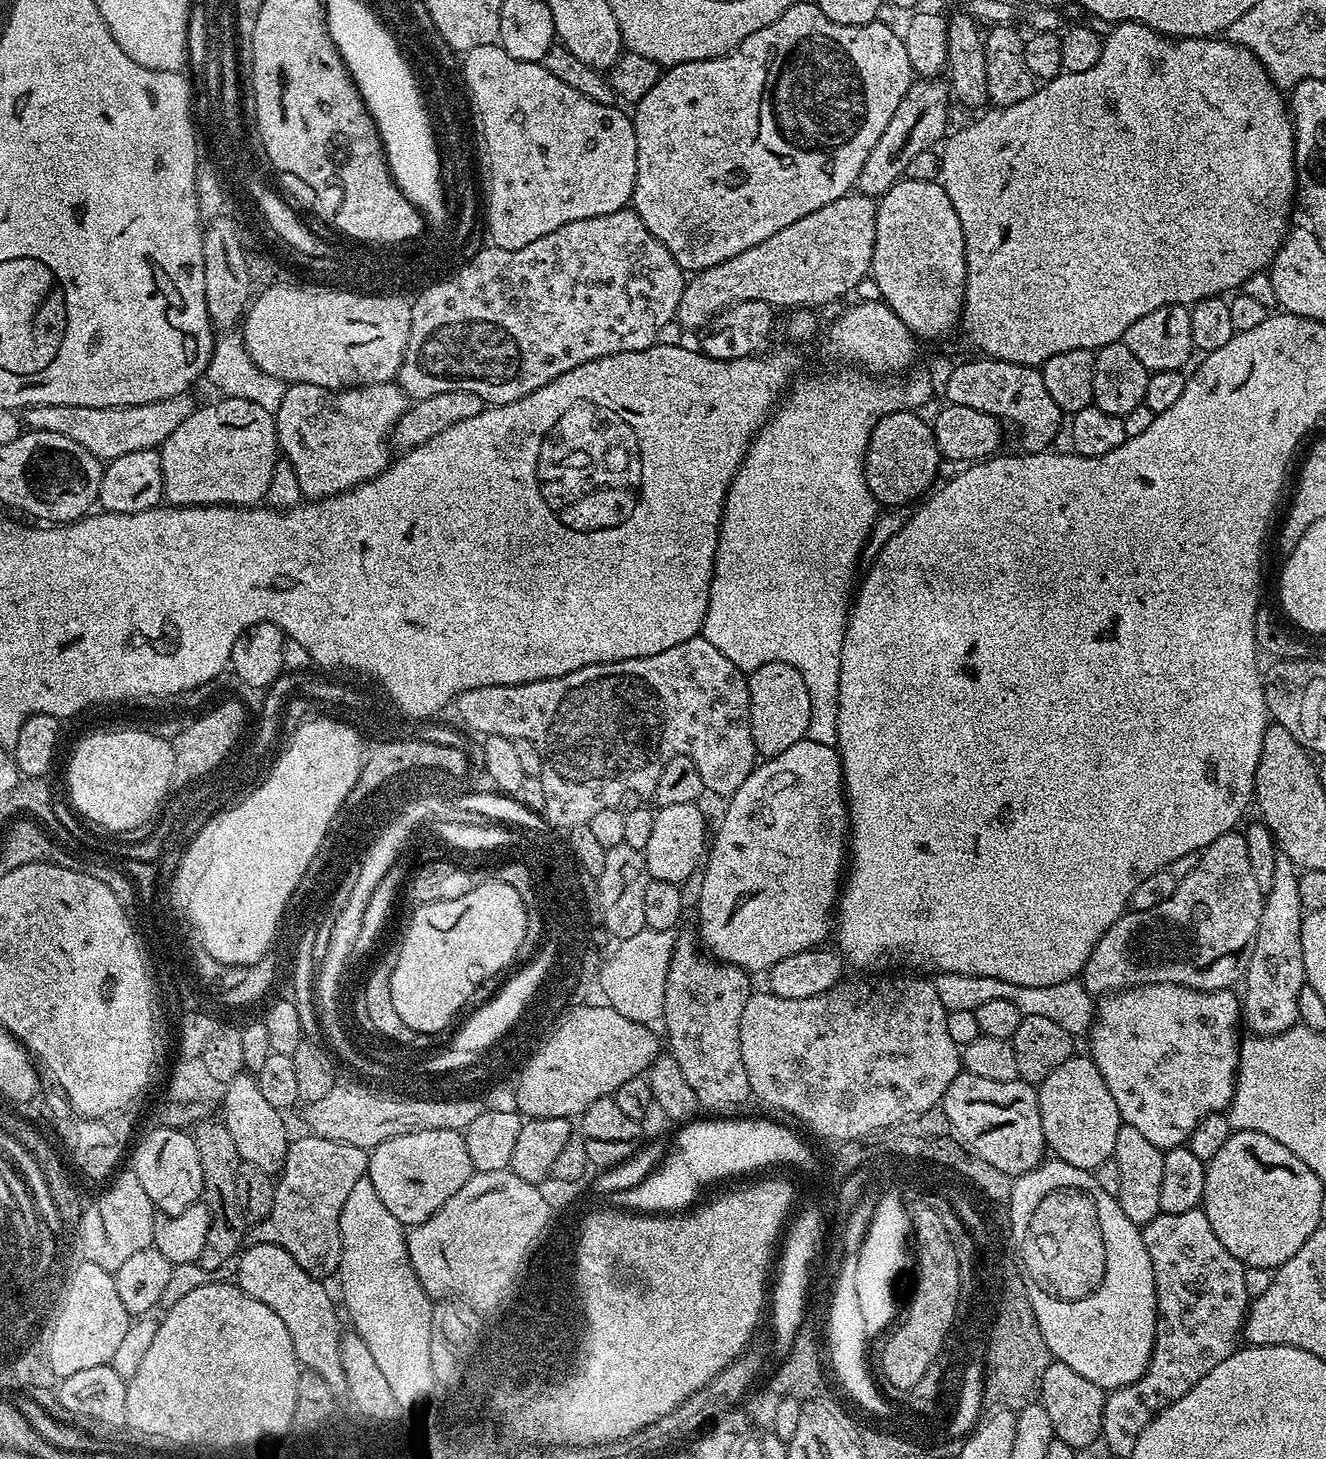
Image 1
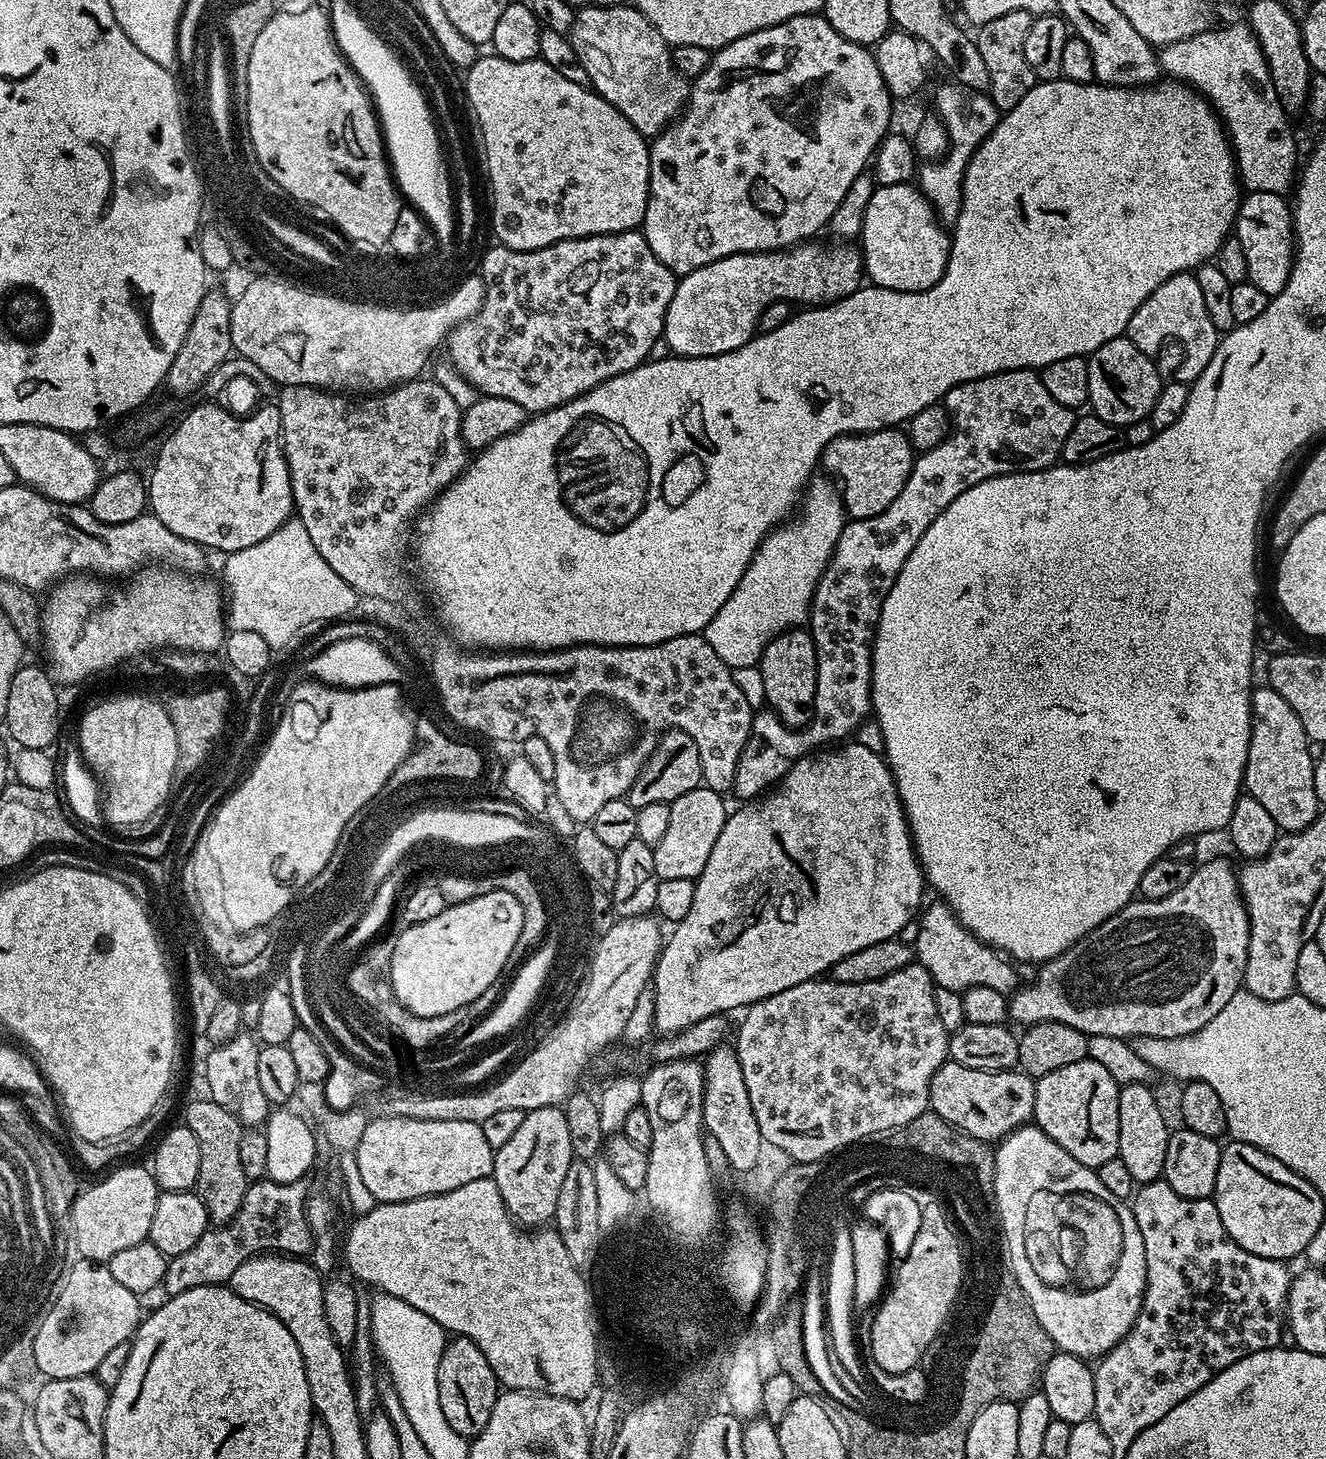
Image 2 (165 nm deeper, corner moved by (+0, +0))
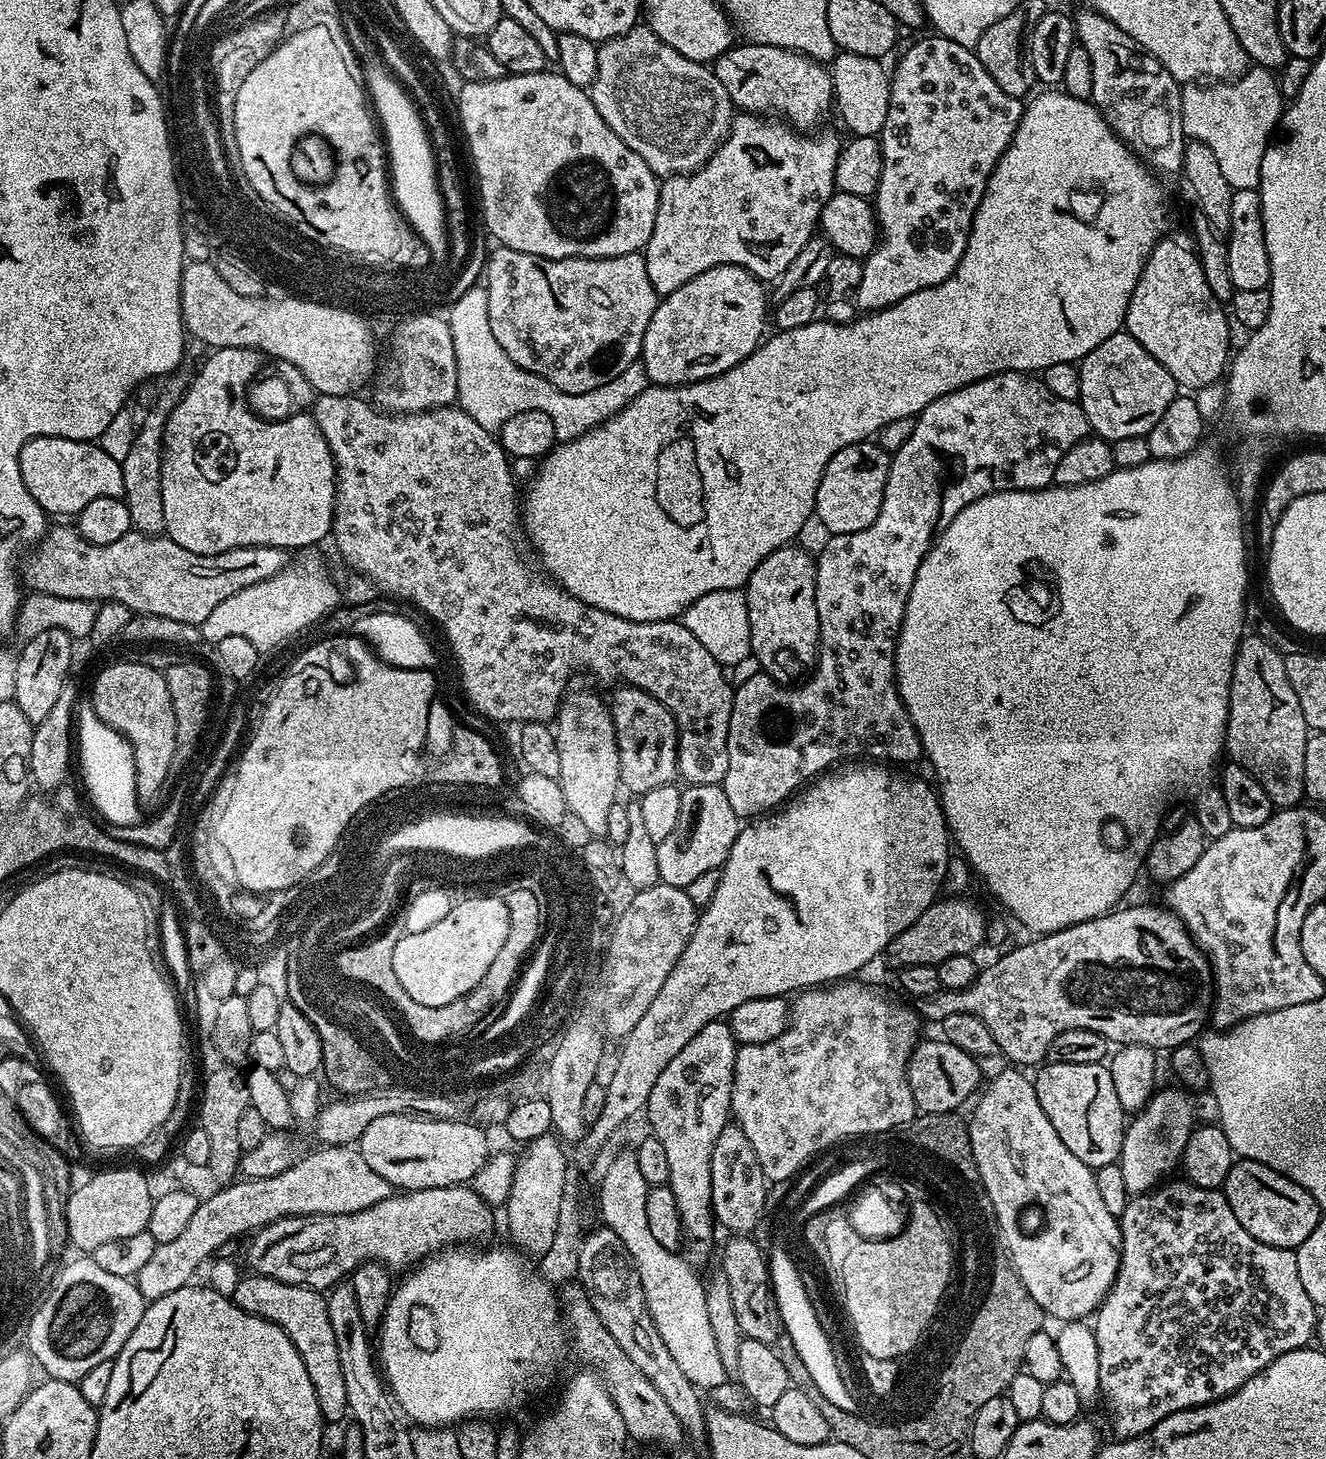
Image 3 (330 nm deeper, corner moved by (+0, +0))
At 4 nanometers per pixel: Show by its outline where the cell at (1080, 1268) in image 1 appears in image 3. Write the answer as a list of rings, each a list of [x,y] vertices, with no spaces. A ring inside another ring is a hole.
[[[1012,1071],[1016,1072],[1000,1072],[989,1084],[987,1081],[975,1101],[975,1104],[977,1103],[976,1109],[972,1112],[972,1118],[970,1117],[967,1121],[974,1162],[977,1164],[980,1180],[985,1191],[989,1194],[990,1202],[993,1203],[993,1210],[997,1214],[1001,1237],[1008,1248],[1008,1257],[1012,1260],[1013,1267],[1016,1268],[1018,1278],[1022,1278],[1022,1286],[1026,1286],[1026,1290],[1030,1290],[1030,1298],[1034,1298],[1034,1302],[1038,1302],[1041,1310],[1051,1319],[1053,1316],[1054,1319],[1058,1320],[1057,1322],[1083,1321],[1085,1318],[1091,1317],[1100,1307],[1106,1294],[1112,1288],[1112,1284],[1116,1281],[1116,1276],[1120,1273],[1120,1247],[1122,1246],[1120,1221],[1117,1216],[1110,1214],[1106,1210],[1106,1206],[1103,1205],[1102,1197],[1098,1195],[1095,1171],[1087,1168],[1078,1158],[1074,1158],[1074,1154],[1070,1154],[1070,1150],[1066,1150],[1066,1142],[1062,1142],[1062,1138],[1058,1138],[1058,1130],[1054,1130],[1054,1126],[1050,1126],[1050,1118],[1046,1118],[1046,1110],[1042,1110],[1042,1106],[1038,1102],[1035,1083],[1029,1077],[1027,1080],[1020,1073],[1023,1071]]]

